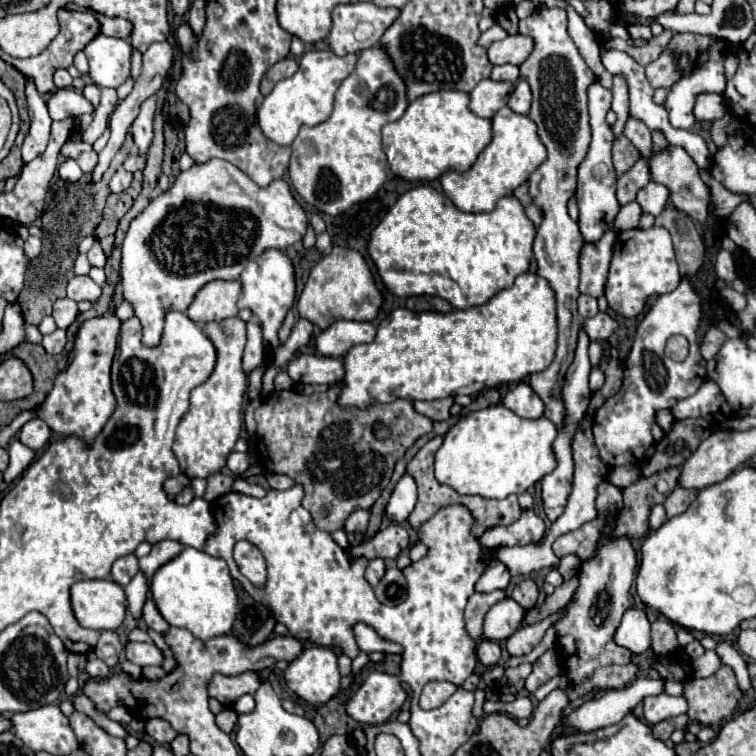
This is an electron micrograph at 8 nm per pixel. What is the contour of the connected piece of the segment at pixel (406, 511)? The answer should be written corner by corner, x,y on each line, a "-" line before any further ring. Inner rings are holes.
405,474
395,486
395,490
387,502
385,514
391,522
401,524
409,518
411,510
415,508
415,502
417,502
417,484
409,474

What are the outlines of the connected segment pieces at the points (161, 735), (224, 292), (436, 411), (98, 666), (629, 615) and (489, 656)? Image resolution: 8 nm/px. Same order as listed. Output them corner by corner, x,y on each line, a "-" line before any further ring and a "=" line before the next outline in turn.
151,718
145,722
145,732
159,744
169,744
177,732
171,728
171,724
163,718
=
209,282
199,290
193,304
187,308
187,316
197,324
221,322
225,318
233,318
237,310
237,298
241,294
239,282
=
441,398
441,400
415,400
415,412
431,418
431,420
447,420
449,408
453,404
453,398
=
93,660
93,662
87,662
85,672
87,672
91,678
99,678
99,680
109,678
109,674
111,674
109,666
107,666
103,660
=
631,608
625,612
617,632
615,632
615,642
619,646
629,648
633,654
643,654
651,646
651,624
645,616
643,610
=
481,640
477,646
477,658
479,662
483,662
483,666
495,666
501,658
501,648
497,646
497,642

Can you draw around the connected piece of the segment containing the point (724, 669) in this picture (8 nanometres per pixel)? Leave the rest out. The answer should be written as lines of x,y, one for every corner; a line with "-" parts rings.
721,666
709,678
689,678
685,682
683,696
689,702
687,714
693,722
715,726
733,714
743,694
737,686
733,670
729,666

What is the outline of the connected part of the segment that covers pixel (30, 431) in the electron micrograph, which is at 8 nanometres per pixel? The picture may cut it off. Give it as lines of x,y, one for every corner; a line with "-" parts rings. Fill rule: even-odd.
39,418
29,420
29,422
21,428
21,432
19,432
19,440
21,440
25,446
29,446
31,450
41,450
41,448
47,444
49,436
51,436
49,426
47,426
43,420
39,420

